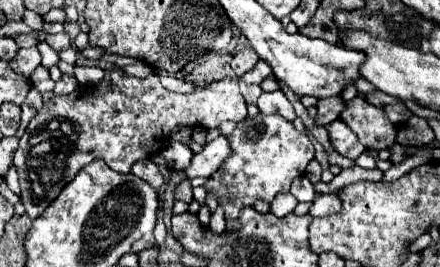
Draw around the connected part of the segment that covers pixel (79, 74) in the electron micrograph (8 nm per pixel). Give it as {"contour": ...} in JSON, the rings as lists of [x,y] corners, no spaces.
{"contour":[[[75,67],[75,77],[79,85],[95,85],[103,79],[101,67]]]}

